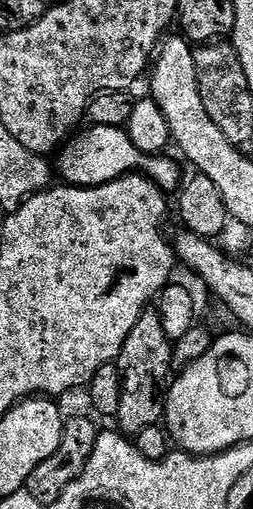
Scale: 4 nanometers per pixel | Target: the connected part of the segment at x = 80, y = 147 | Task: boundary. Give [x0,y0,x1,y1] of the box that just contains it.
[56,126,184,193]

